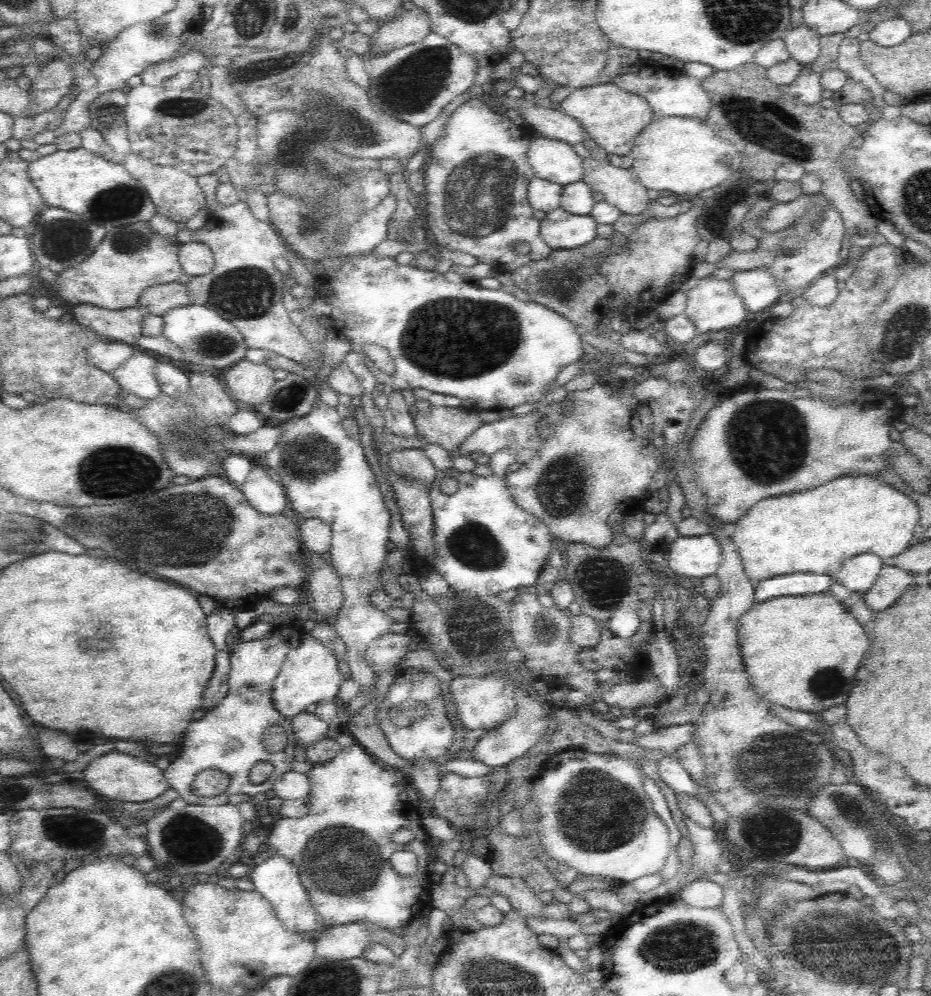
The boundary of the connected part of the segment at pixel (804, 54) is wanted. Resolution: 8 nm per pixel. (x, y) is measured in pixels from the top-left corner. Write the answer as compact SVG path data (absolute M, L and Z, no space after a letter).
M800 24L790 29L784 36L784 43L790 57L801 65L807 65L818 59L821 52L820 36L814 29Z

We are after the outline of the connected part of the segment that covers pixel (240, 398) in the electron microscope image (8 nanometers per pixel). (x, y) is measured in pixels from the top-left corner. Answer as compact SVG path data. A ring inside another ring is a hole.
M244 358L224 371L226 389L241 407L254 411L268 396L276 377L270 365L252 363Z

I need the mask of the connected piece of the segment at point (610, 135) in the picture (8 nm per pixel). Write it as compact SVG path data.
M613 82L571 89L558 107L566 115L578 120L586 137L590 136L607 154L618 156L630 155L636 136L652 122L652 109L646 99L626 91L624 86L619 87Z

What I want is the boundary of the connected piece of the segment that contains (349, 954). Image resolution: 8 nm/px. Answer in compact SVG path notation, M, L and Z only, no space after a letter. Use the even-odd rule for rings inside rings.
M362 924L327 927L326 932L316 935L316 957L338 961L360 958L371 942L370 932Z

